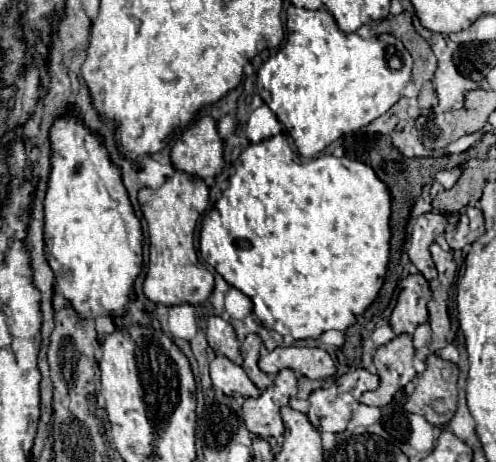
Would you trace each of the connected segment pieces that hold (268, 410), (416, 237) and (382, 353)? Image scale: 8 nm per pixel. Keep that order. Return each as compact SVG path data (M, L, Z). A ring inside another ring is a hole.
M291 369L281 370L273 384L257 399L245 399L241 417L247 429L263 439L283 435L285 427L281 421L280 409L289 404L295 393L297 393L295 373Z
M425 213L417 219L410 236L408 255L411 263L423 273L427 281L437 277L437 269L433 265L429 245L435 241L437 233L443 233L447 227L447 219L441 213Z
M407 333L397 335L387 345L381 345L373 357L381 385L375 391L363 393L361 403L375 405L375 407L389 405L393 395L415 377L413 355L415 355L413 341L411 335Z

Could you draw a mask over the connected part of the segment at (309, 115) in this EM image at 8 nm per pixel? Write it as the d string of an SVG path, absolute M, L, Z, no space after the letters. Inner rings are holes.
M291 5L287 9L285 27L287 43L259 67L257 91L261 99L269 105L269 109L273 109L277 119L287 127L299 153L305 157L321 153L327 145L331 145L345 133L357 131L387 113L389 107L399 101L403 87L411 81L413 57L393 35L372 34L372 37L363 38L356 31L343 33L325 7L309 11Z

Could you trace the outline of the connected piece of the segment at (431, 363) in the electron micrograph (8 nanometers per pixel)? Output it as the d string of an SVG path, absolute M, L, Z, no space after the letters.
M431 353L427 357L427 369L419 377L405 409L423 415L431 425L447 425L457 411L457 375L459 369L455 363Z

